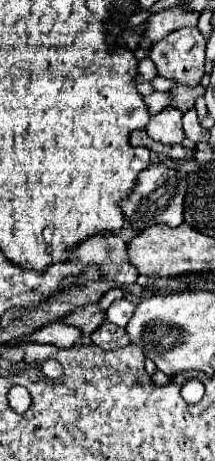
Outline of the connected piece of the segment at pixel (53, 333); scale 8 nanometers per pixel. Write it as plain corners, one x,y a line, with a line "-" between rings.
48,324
32,334
28,334
28,342
38,342
38,344
54,344
58,348
70,348
80,340
80,330
74,326
66,324

